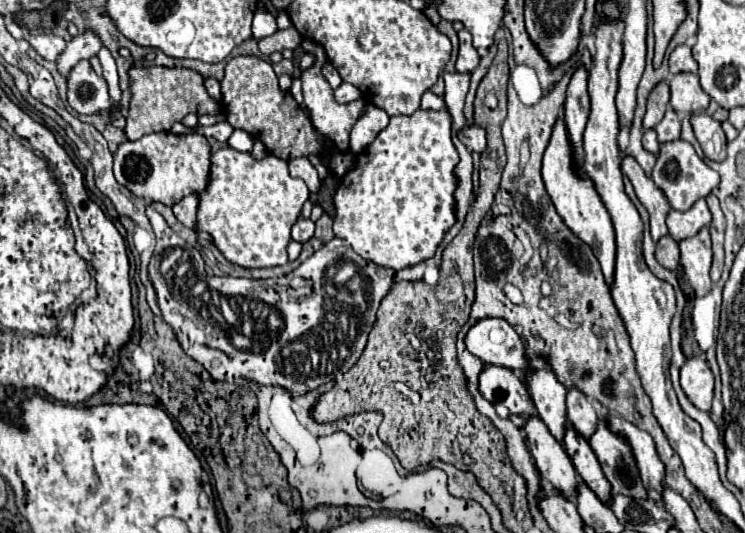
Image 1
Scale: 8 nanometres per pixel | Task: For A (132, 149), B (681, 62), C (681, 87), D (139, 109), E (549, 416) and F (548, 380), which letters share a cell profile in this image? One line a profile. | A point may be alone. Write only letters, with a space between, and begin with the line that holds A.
A
B
C
D
E F

